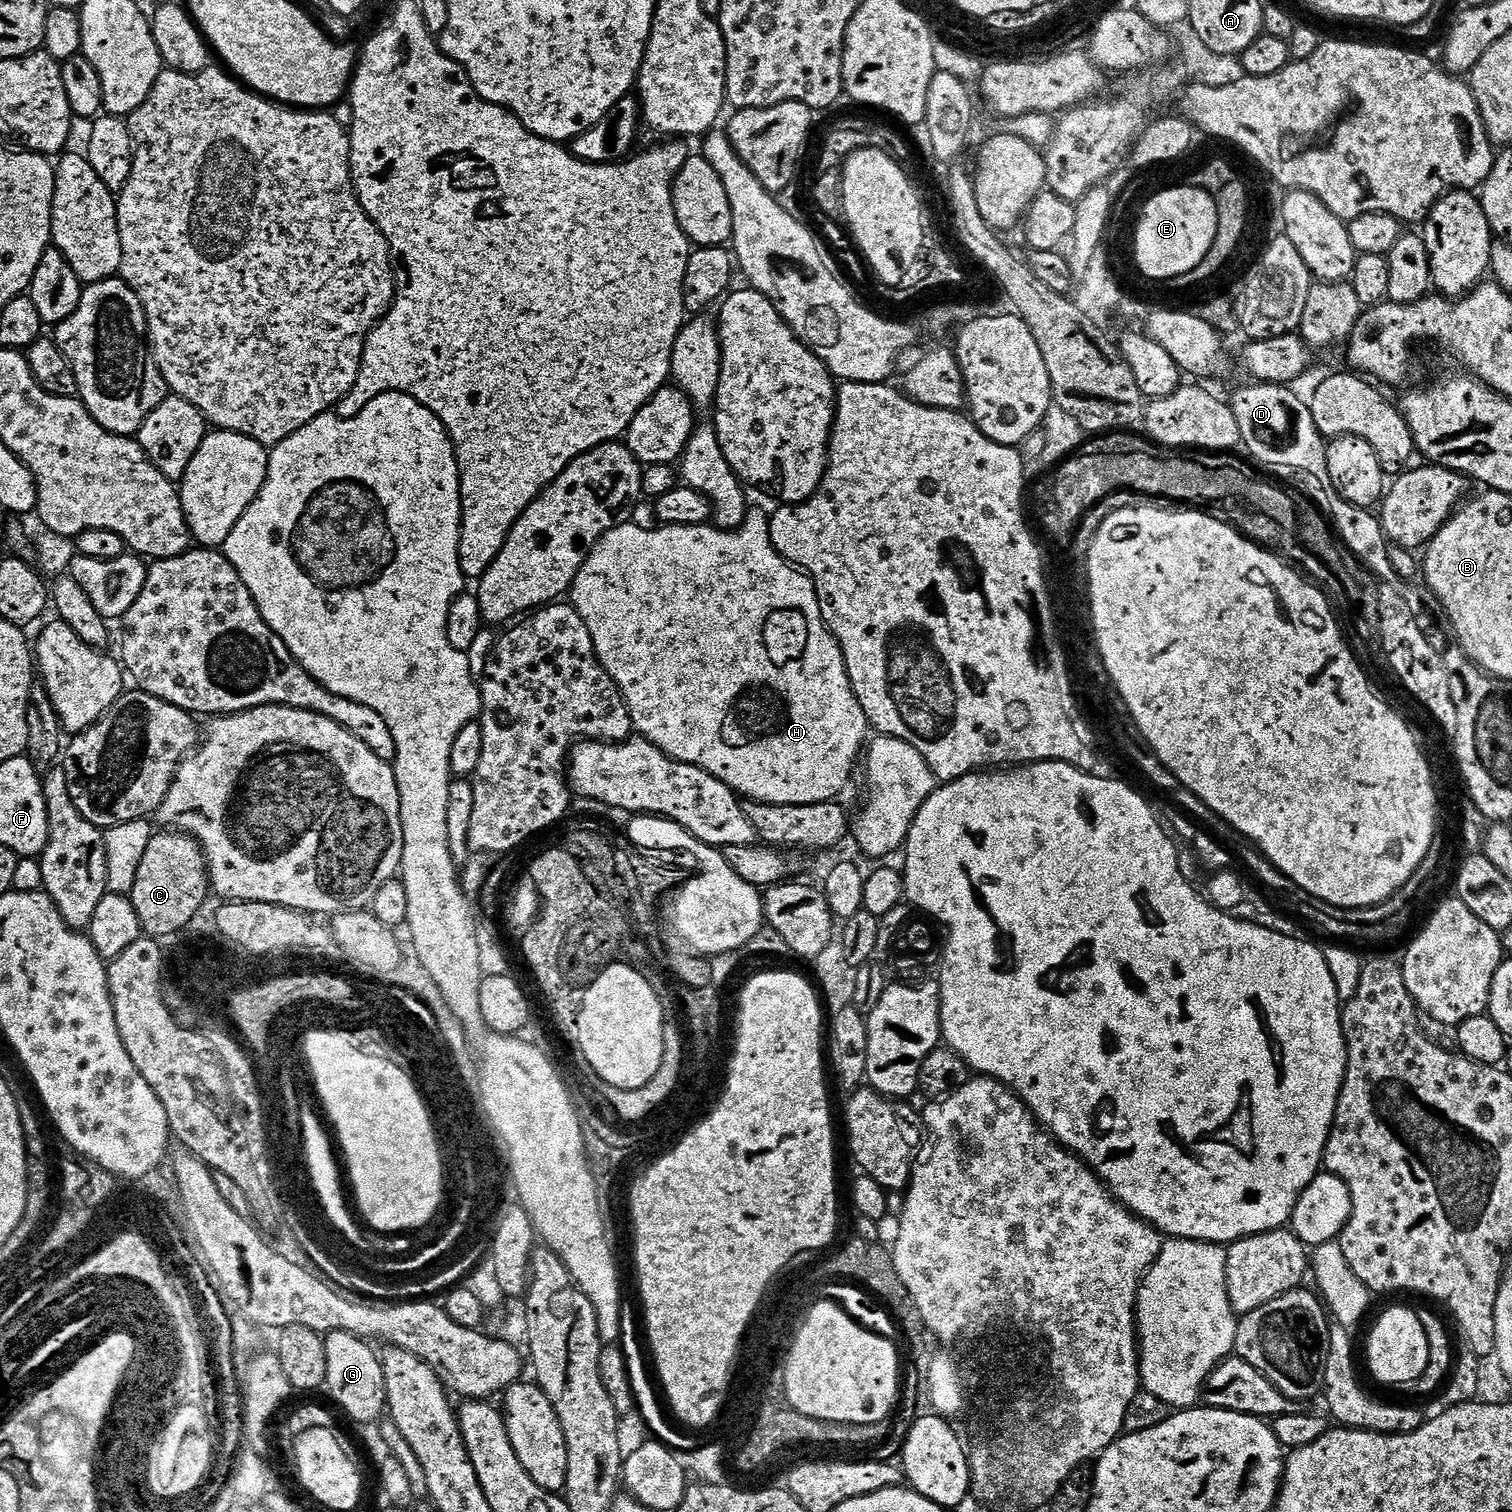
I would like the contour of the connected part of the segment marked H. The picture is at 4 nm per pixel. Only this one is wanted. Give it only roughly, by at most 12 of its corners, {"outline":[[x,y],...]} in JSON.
{"outline":[[767,519],[620,524],[570,589],[633,729],[763,804],[869,743]]}

